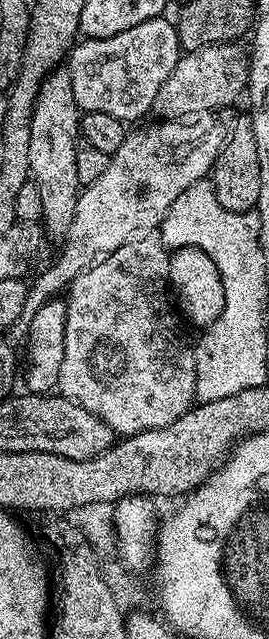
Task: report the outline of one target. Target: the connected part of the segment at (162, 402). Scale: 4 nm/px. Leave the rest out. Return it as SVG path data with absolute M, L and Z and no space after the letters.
M137 236L132 239L131 242L122 244L122 248L118 248L112 254L107 254L105 258L101 258L99 262L95 262L89 270L83 270L78 277L73 280L71 286L66 291L66 301L68 304L68 312L66 314L66 348L64 349L64 355L62 356L62 372L58 372L58 394L59 397L69 398L74 404L78 404L82 408L86 408L86 412L94 412L94 416L101 418L104 423L109 426L118 436L127 436L129 434L140 434L144 430L153 430L154 428L162 428L163 426L169 426L174 424L174 420L181 418L187 410L192 409L194 405L194 399L196 396L196 351L191 341L187 342L184 339L184 334L180 331L180 326L176 323L176 318L172 315L172 302L168 299L170 295L170 283L168 280L168 263L170 261L170 251L167 246L163 246L160 243L159 237L156 236Z

